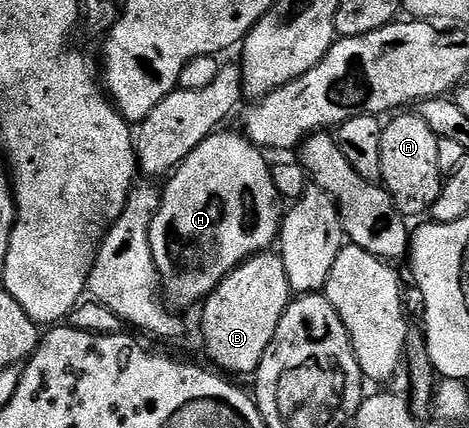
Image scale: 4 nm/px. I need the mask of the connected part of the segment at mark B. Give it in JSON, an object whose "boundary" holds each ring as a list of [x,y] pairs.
{"boundary":[[[280,253],[255,254],[242,266],[235,267],[203,302],[201,334],[210,360],[230,370],[227,371],[230,375],[256,375],[290,301],[287,268],[283,268]]]}

